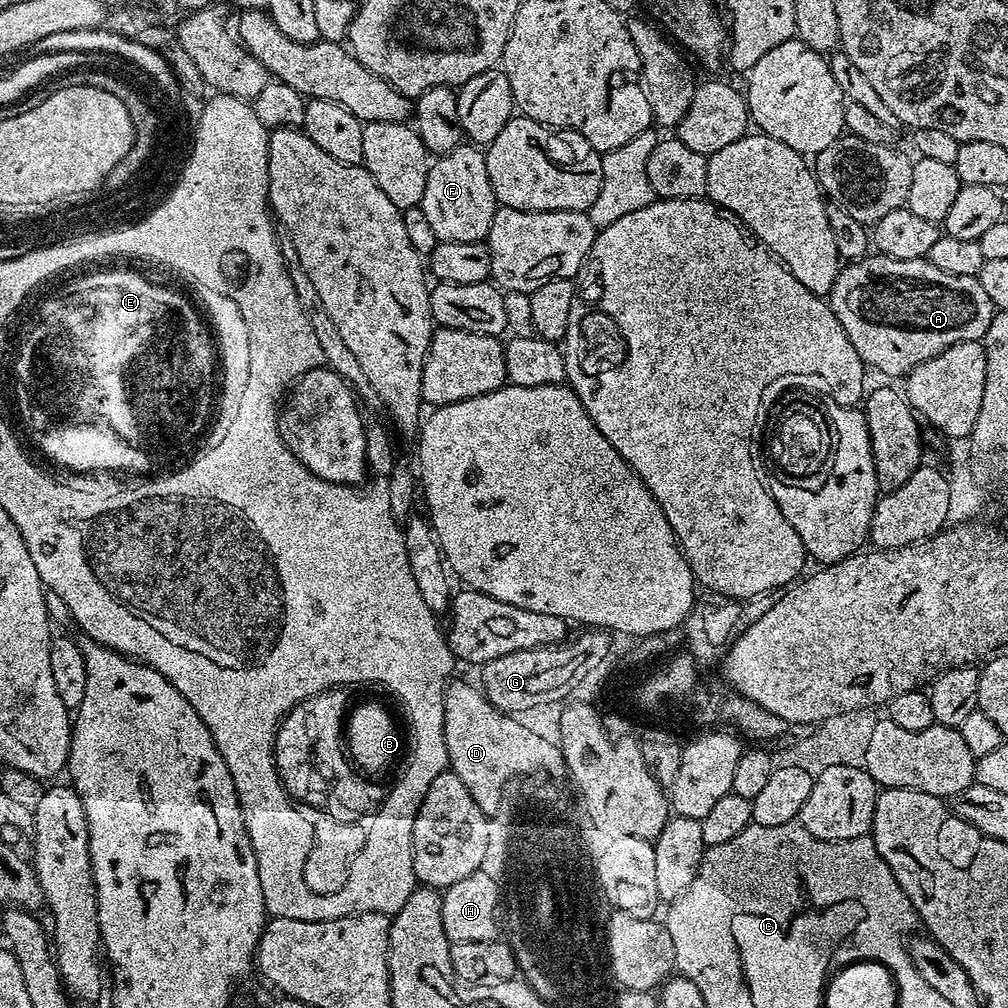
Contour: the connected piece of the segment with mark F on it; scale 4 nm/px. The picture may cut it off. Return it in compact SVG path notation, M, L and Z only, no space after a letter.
M462 142L444 156L435 157L431 161L426 190L418 206L430 221L437 241L483 241L494 222L498 207L496 195L490 186L490 174L486 174L484 152L471 143Z

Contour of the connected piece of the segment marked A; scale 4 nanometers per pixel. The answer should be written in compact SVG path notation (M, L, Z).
M880 253L847 263L835 279L828 301L864 364L886 376L899 378L909 374L914 366L942 354L942 350L958 342L981 341L996 313L977 275L952 275L938 269L927 257L894 259Z

